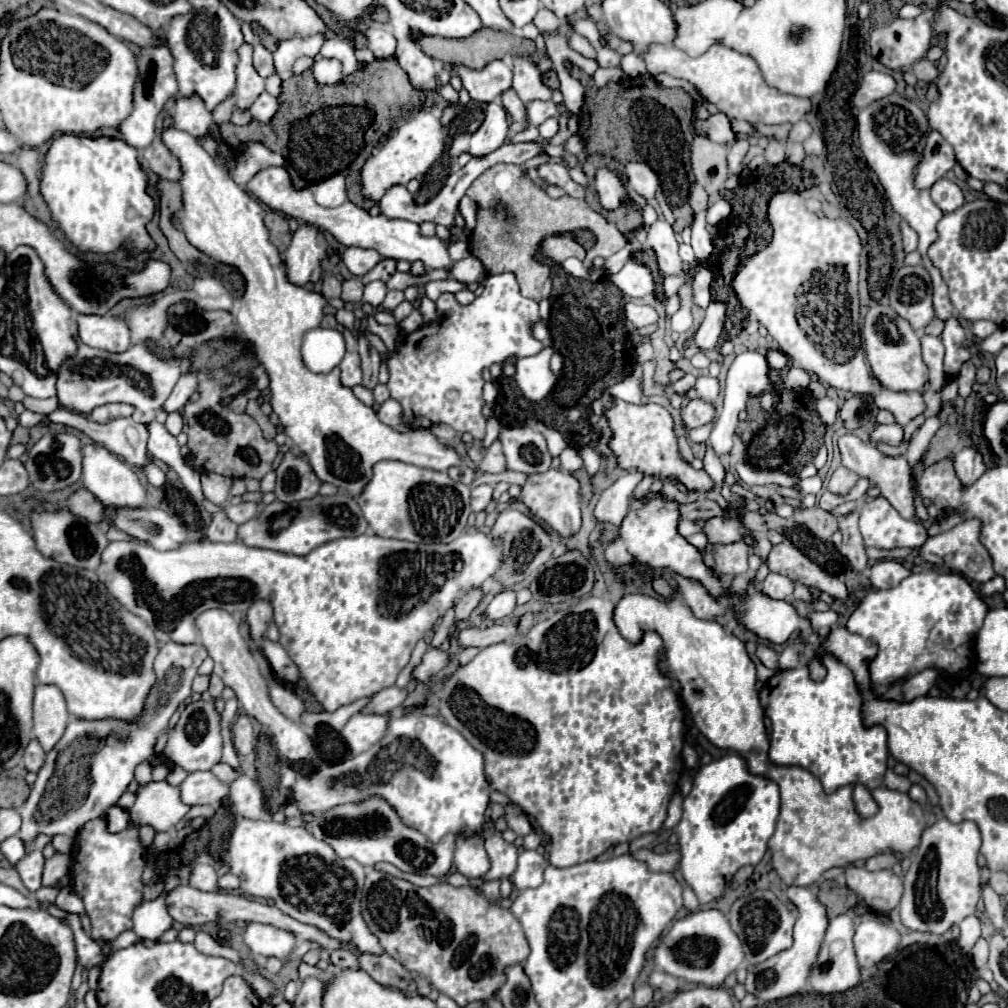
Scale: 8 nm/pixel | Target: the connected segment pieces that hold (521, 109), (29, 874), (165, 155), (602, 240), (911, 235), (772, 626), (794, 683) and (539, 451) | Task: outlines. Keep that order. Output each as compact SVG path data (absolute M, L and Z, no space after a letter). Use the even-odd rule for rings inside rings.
M513 89L503 93L501 103L503 103L505 111L507 111L509 133L519 133L519 131L527 129L527 109L525 109L523 101L517 97L517 93Z
M31 851L31 853L25 855L25 857L19 861L19 865L17 865L17 873L19 873L23 885L25 885L31 893L35 893L37 889L41 889L43 863L45 863L45 859L43 859L41 851Z
M157 135L157 139L141 151L141 157L145 159L147 167L159 175L161 179L169 179L169 181L179 181L181 177L181 169L179 169L179 161L177 157L173 157L169 153L169 149L163 145L161 137Z
M499 163L489 167L473 185L467 195L477 203L477 225L471 235L471 253L483 263L489 275L513 273L523 293L535 293L539 289L539 261L537 251L543 239L551 235L569 233L575 229L589 229L595 235L593 257L611 257L623 249L627 239L619 233L615 223L595 213L583 199L552 199L535 185L533 171L521 169L519 165Z
M901 221L901 235L903 235L903 247L905 247L905 251L907 253L911 253L911 251L915 251L917 249L917 233L905 223L905 221Z
M749 587L747 593L749 593L749 597L747 597L743 603L741 603L739 599L733 599L735 605L737 605L739 611L741 611L741 623L743 623L747 629L751 629L757 637L769 639L769 641L773 641L773 643L783 643L783 641L787 641L793 633L801 631L801 633L803 633L803 639L809 641L809 643L815 647L815 651L819 651L819 647L821 647L821 637L811 629L809 621L807 621L803 615L797 613L797 609L795 609L793 605L789 605L787 601L769 599L767 595L763 595L763 593L757 591L755 587Z
M813 655L811 659L805 659L799 667L795 669L787 669L787 671L777 671L769 681L765 681L765 687L759 691L759 701L761 701L761 707L765 711L765 715L771 719L771 735L769 735L769 759L771 763L775 765L795 765L795 767L803 767L807 769L809 773L813 773L815 777L819 777L821 785L823 785L823 791L825 793L833 793L835 789L839 787L845 787L845 785L851 785L851 783L861 783L865 785L867 789L875 789L879 785L883 785L883 775L885 775L885 769L887 769L887 755L889 755L889 749L887 749L887 731L883 725L871 725L871 727L865 727L863 725L863 695L855 683L855 677L851 673L851 669L847 665L843 665L841 661L833 659L833 657L827 657L827 655ZM811 659L819 659L819 663L827 669L827 675L825 679L821 681L813 681L811 675L809 675L809 663Z
M527 425L505 427L499 435L503 453L507 457L507 469L525 475L545 473L553 467L553 457L547 449L545 437Z

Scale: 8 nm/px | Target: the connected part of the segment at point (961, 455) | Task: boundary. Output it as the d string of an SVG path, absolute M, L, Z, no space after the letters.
M973 447L953 451L953 467L955 467L955 473L963 487L973 485L985 473L983 457Z

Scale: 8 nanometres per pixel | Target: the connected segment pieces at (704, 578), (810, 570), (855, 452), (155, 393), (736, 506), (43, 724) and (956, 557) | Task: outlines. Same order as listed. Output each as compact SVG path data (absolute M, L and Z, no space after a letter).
M657 495L649 503L645 503L643 499L631 501L631 509L619 529L619 539L607 545L605 557L609 559L613 569L619 569L621 565L633 565L633 563L639 563L651 569L673 569L685 577L701 581L711 595L721 599L725 593L725 587L719 581L719 575L709 571L703 563L701 553L677 533L677 523L679 523L679 505L675 501L665 501L661 495Z
M783 541L771 547L767 555L767 567L773 573L785 575L791 581L801 581L807 587L817 587L837 599L847 599L847 587L841 579L825 573L819 565L807 559L791 541Z
M845 433L837 439L839 445L839 453L841 453L841 463L855 471L859 477L869 477L871 485L881 489L881 495L905 517L905 519L913 519L915 517L915 507L913 507L913 495L911 495L911 487L909 487L909 465L905 457L889 457L883 455L879 449L875 449L869 443L863 443L857 435L853 433Z
M77 337L77 353L73 357L65 359L61 363L61 373L57 373L57 399L63 407L67 407L69 411L81 413L81 415L89 415L95 407L105 405L105 403L129 403L141 413L139 421L147 425L155 419L157 411L163 407L163 403L171 395L179 377L181 377L181 365L179 365L179 359L175 359L175 357L163 359L163 357L151 353L149 349L141 347L141 345L133 345L125 353L107 353L107 351L93 349L93 347L85 345Z
M745 499L729 503L723 517L711 517L703 521L703 533L707 535L709 545L729 545L743 541L751 549L755 549L757 539L753 537L753 533L749 529L741 529L741 513L745 503L747 503Z
M37 685L33 701L33 735L45 751L51 751L61 739L69 713L65 707L65 697L55 685Z
M977 517L965 519L965 521L961 521L959 525L955 525L953 529L949 529L945 533L941 533L937 537L929 537L925 541L925 545L921 549L917 549L917 553L921 553L923 561L927 561L927 563L931 563L935 567L959 571L967 579L973 579L977 583L985 583L985 579L995 577L995 571L993 571L993 563L991 563L991 557L989 557L987 549L979 541L981 525L983 525L981 519L977 519Z

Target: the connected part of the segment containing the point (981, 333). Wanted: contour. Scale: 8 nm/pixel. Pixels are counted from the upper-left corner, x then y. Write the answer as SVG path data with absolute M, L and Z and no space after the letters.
M975 321L975 323L971 325L971 331L973 331L973 335L975 335L977 339L985 339L985 337L989 337L991 333L997 331L997 325L995 325L993 321Z

